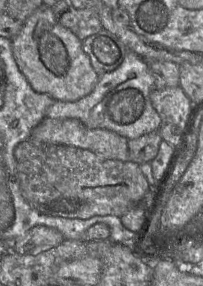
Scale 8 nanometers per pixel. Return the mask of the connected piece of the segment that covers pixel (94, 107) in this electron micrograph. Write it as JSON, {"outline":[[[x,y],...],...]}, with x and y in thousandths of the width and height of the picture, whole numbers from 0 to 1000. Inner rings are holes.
{"outline":[[[635,178],[591,231],[488,269],[478,297],[443,329],[365,357],[271,350],[232,381],[227,409],[379,416],[438,451],[527,451],[631,490],[685,483],[783,455],[793,441],[793,413],[739,346],[759,308],[764,273],[729,220],[665,182]]]}

